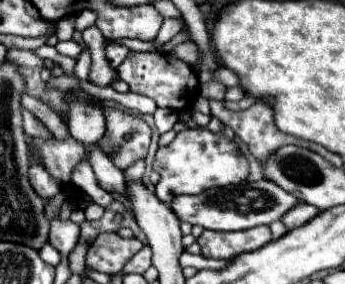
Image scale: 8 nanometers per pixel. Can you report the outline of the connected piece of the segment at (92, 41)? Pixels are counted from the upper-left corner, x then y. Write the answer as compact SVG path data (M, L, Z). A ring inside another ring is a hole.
M90 26L90 28L86 28L86 30L82 32L82 36L84 36L86 48L88 48L90 54L92 54L92 62L106 62L106 60L104 60L104 44L106 44L106 40L104 40L104 36L100 34L100 30L98 30L96 26Z

